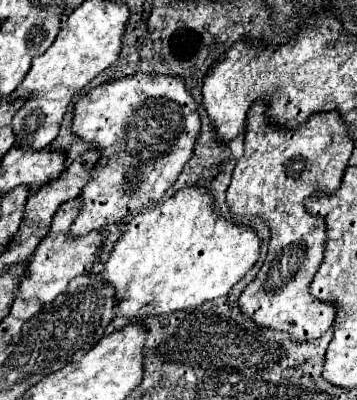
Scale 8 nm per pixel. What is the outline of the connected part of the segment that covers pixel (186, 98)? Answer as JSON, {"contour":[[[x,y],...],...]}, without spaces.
{"contour":[[[134,74],[120,80],[104,82],[88,90],[88,94],[80,96],[74,108],[72,130],[76,136],[102,150],[102,158],[94,166],[90,180],[82,190],[82,210],[70,228],[72,236],[82,236],[92,230],[122,222],[122,218],[134,214],[136,208],[144,210],[168,192],[168,188],[180,176],[184,164],[194,154],[194,144],[200,134],[200,114],[198,104],[186,90],[184,78],[168,74]]]}

